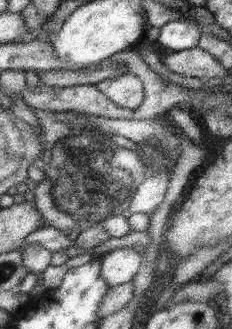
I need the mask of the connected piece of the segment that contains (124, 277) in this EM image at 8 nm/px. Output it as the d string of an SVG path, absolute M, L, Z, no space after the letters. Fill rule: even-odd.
M119 248L106 252L101 257L99 274L108 287L131 282L140 265L140 255L131 248Z

